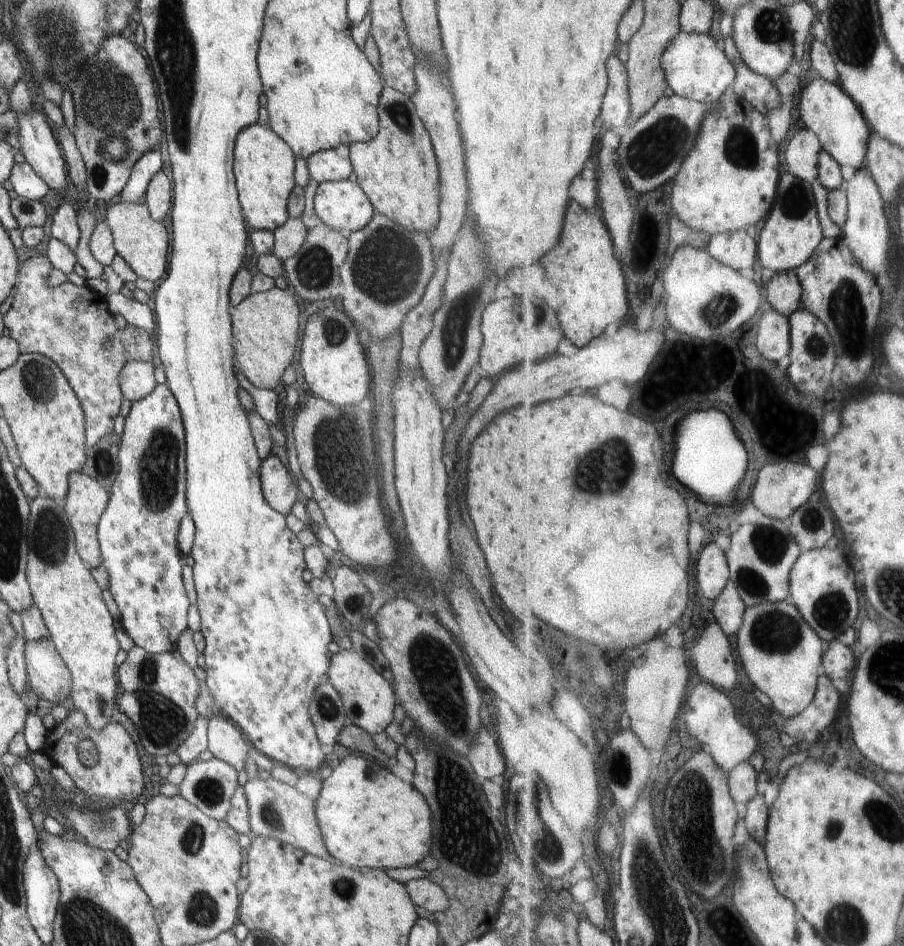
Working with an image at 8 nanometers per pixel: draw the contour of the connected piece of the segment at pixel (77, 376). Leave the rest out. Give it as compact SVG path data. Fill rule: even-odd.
M35 254L33 257L29 257L25 262L22 264L22 268L18 271L17 276L17 283L16 286L16 294L14 296L14 301L12 302L12 305L10 306L10 309L3 315L3 322L10 330L9 337L12 338L12 340L15 340L18 343L18 348L20 353L40 353L46 356L46 358L49 358L62 370L62 374L66 377L66 380L68 380L68 384L73 388L73 391L75 392L76 396L78 397L78 400L80 401L80 404L82 406L82 410L84 412L85 416L85 438L86 438L86 447L88 446L94 446L103 436L108 436L108 434L112 433L114 430L114 418L120 414L120 404L122 403L123 394L119 387L119 374L122 368L128 364L128 362L132 361L152 361L152 358L154 357L154 351L153 351L153 344L150 336L142 330L142 328L138 328L136 326L124 326L124 328L119 328L116 326L116 320L115 317L112 316L112 313L109 311L108 303L106 302L106 299L104 296L100 296L96 291L92 290L88 285L84 286L77 286L74 283L70 281L66 281L59 286L56 286L52 288L52 286L48 286L46 284L46 280L48 280L48 276L50 276L50 272L52 272L53 266L50 260L46 258L46 255L43 254ZM106 342L110 342L110 346L106 347Z

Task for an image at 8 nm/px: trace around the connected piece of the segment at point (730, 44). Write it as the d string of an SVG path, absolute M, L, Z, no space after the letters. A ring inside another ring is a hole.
M733 36L726 37L724 41L726 54L735 62L736 70L738 70L738 77L732 86L732 91L746 98L748 102L752 102L758 110L768 116L772 114L772 110L782 108L784 98L780 88L776 86L776 81L758 74L752 70L751 66L748 66Z

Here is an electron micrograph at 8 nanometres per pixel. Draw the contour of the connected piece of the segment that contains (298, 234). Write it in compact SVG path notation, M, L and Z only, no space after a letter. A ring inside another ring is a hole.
M288 218L284 226L274 230L274 252L281 261L288 260L294 256L306 242L308 229L301 219Z

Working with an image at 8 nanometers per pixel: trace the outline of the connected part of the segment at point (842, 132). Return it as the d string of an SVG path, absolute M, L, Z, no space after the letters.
M822 76L816 79L810 77L804 86L799 108L806 128L818 134L824 148L842 166L853 166L856 171L866 167L870 138L874 130L861 106L856 104L841 83L830 82Z

